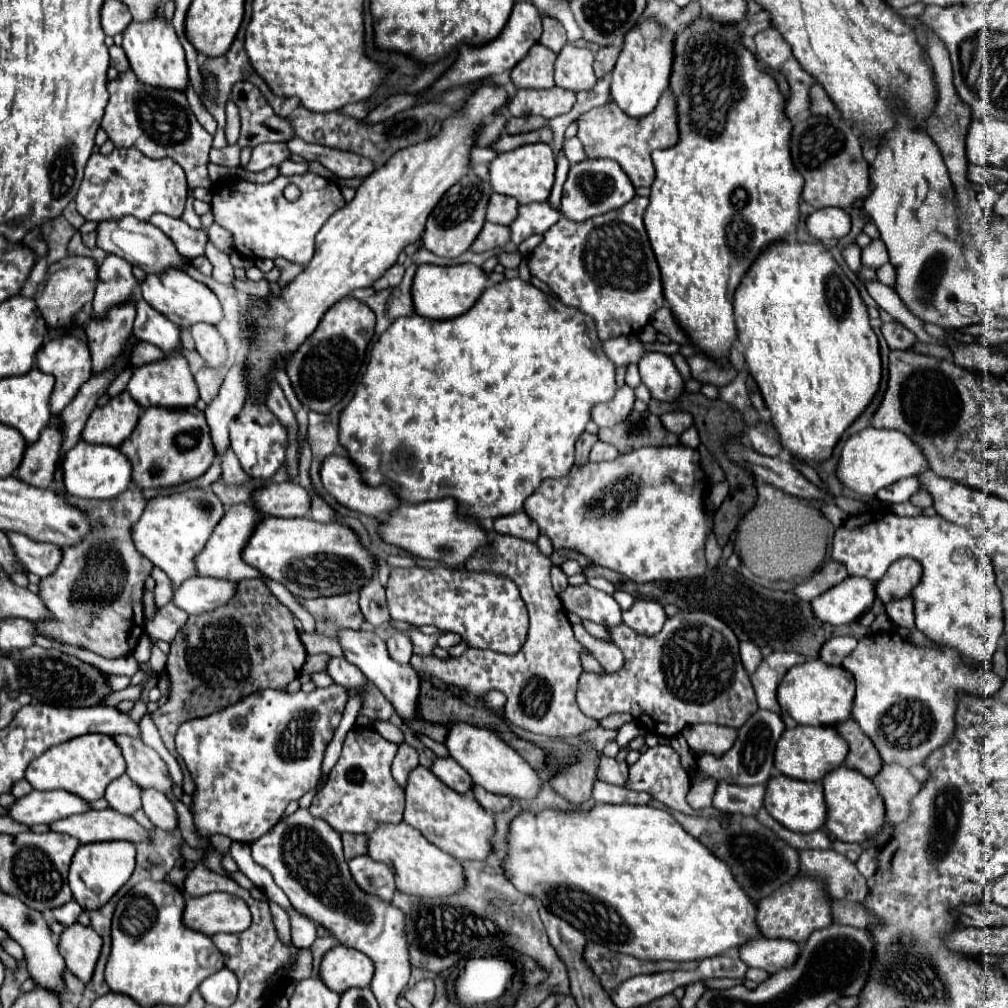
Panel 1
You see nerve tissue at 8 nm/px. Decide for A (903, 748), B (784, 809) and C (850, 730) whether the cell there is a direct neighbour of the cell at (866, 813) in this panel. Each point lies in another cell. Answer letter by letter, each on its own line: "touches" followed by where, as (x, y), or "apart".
A: apart
B: touches (825, 804)
C: touches (857, 770)

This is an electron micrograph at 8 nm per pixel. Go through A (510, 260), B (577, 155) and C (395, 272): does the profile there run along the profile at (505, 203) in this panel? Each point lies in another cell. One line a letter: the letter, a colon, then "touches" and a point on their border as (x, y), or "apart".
A: apart
B: apart
C: apart

